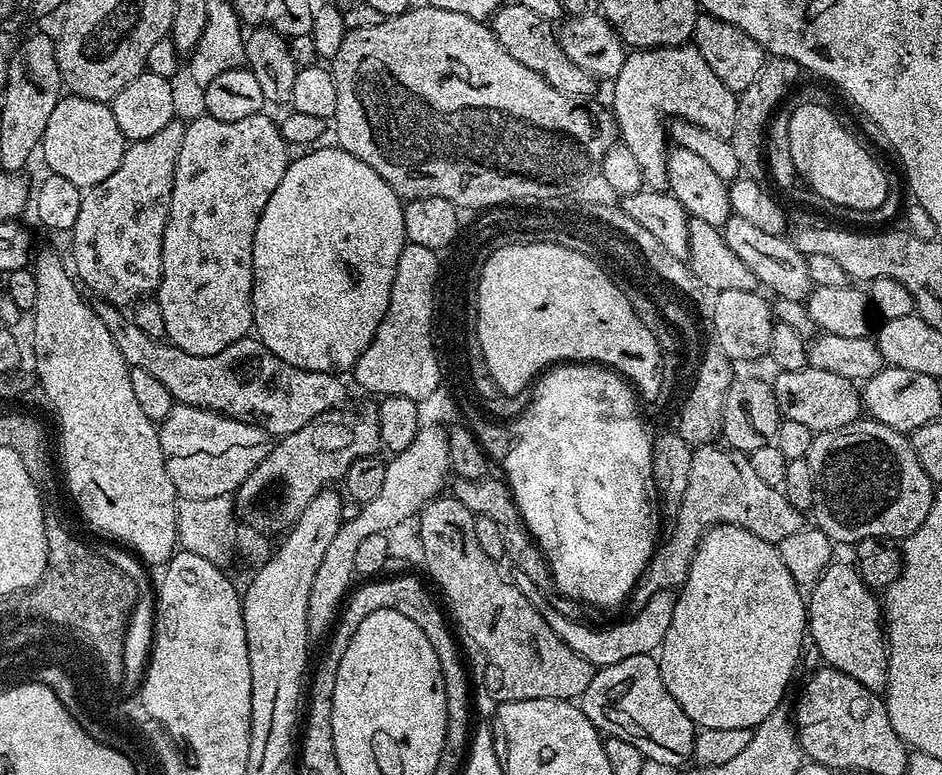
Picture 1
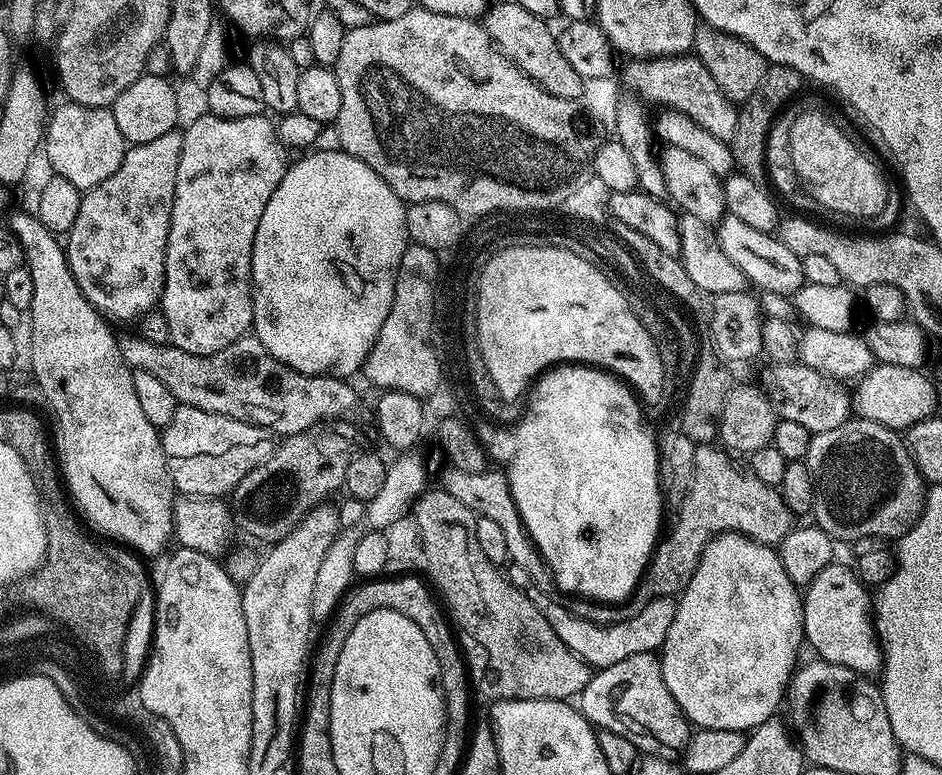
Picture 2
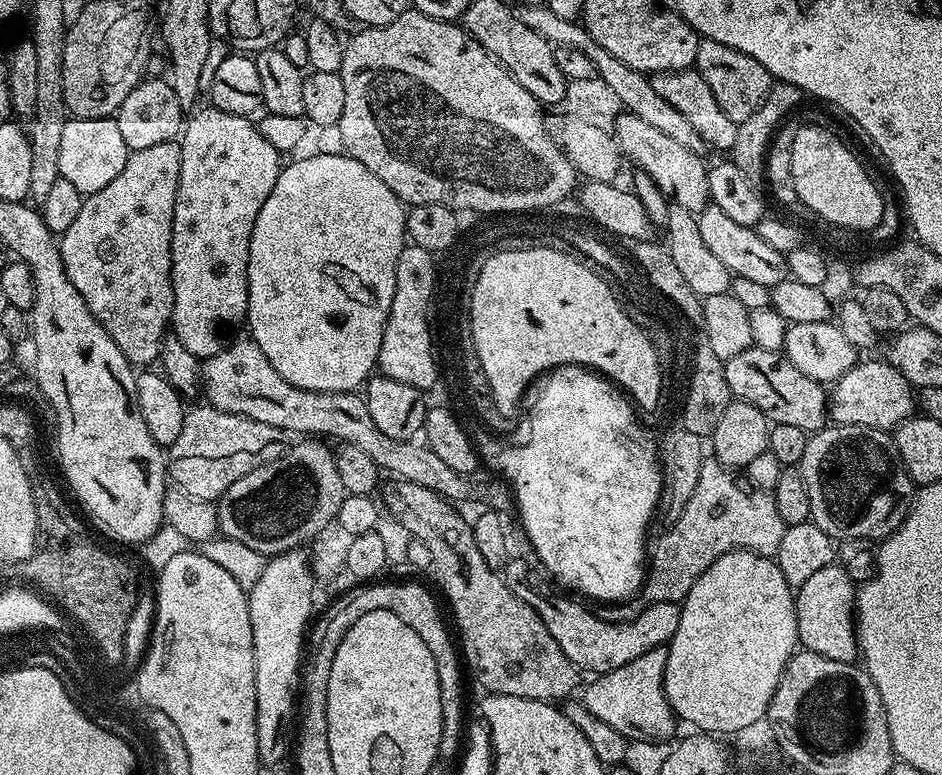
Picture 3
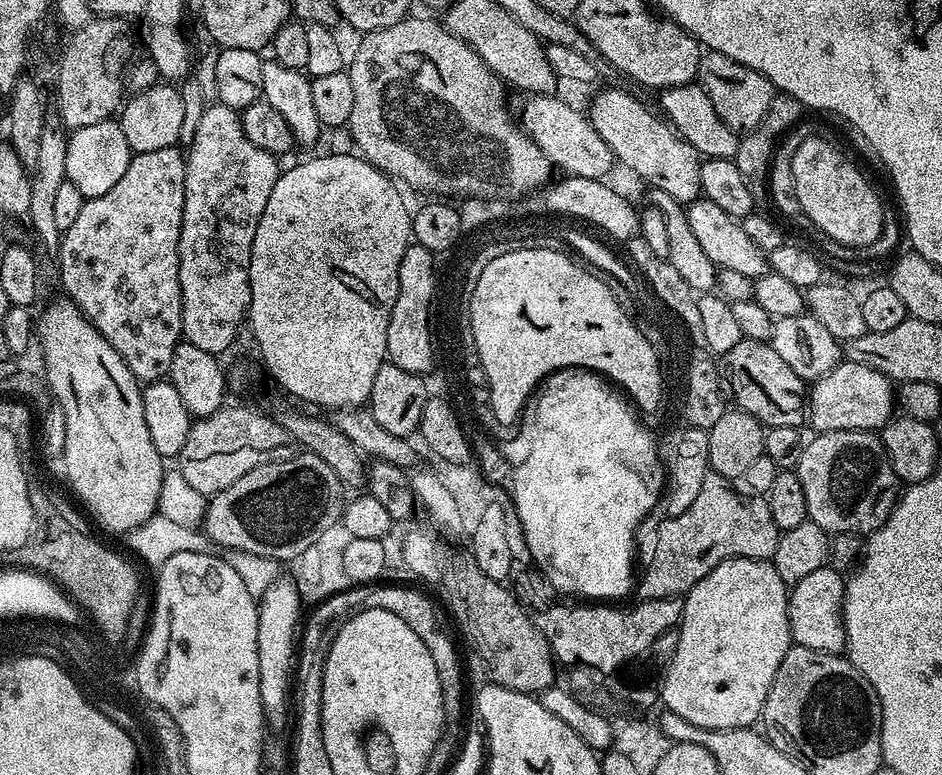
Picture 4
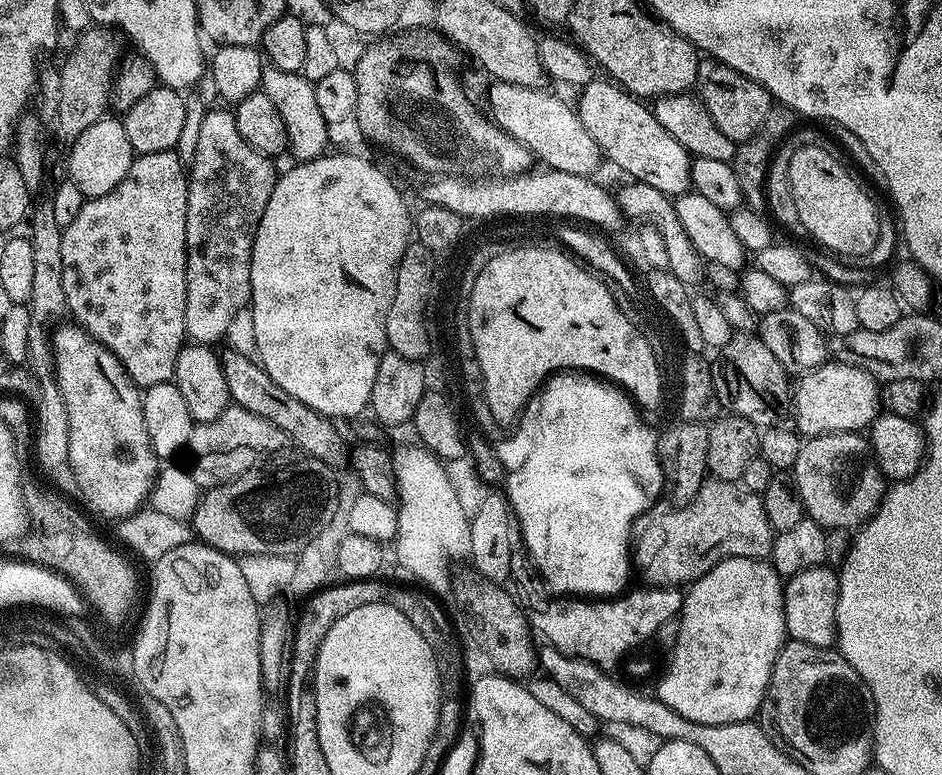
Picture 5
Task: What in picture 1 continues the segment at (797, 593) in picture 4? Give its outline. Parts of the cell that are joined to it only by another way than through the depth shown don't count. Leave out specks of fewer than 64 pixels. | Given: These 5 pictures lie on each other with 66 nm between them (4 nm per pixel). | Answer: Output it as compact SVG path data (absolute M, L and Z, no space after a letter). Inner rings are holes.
M839 562L829 564L827 570L818 578L818 582L811 585L810 595L806 600L808 610L806 632L811 643L812 640L816 643L816 648L824 659L821 661L827 667L842 670L842 674L850 674L850 678L862 682L862 686L866 686L871 692L880 692L888 682L888 650L882 623L882 604L877 593L869 588L859 571L849 564Z

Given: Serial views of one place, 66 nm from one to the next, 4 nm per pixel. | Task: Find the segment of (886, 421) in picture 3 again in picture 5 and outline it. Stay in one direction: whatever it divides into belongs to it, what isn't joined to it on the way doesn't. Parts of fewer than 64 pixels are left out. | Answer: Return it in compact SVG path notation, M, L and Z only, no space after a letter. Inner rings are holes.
M825 362L819 368L803 373L795 381L790 396L790 416L801 437L825 436L835 432L863 433L881 415L881 385L877 379L858 366Z

